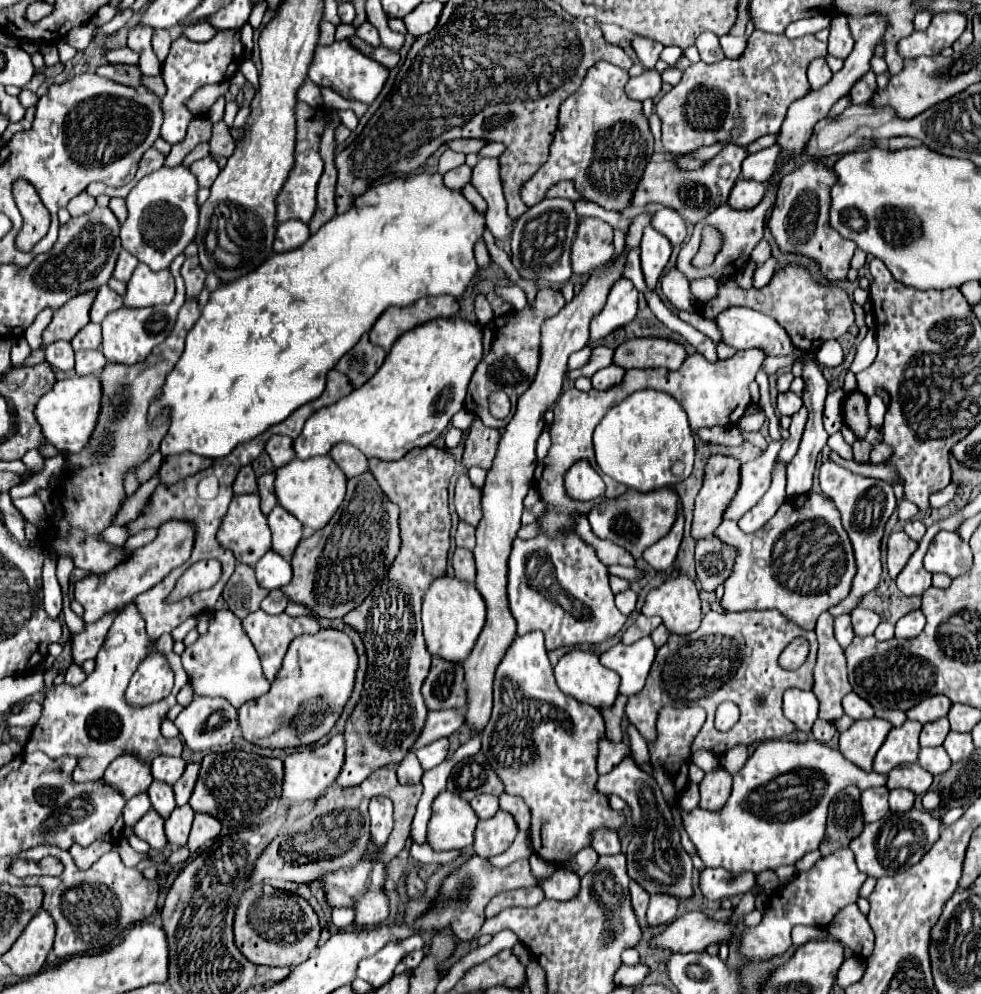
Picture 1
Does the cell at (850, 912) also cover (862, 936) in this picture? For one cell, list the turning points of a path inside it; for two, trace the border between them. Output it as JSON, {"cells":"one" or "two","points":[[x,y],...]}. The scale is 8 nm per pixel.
{"cells":"one","points":[[862,927]]}

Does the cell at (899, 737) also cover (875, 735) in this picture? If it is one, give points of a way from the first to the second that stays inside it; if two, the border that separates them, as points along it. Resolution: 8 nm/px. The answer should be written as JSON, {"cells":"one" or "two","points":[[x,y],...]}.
{"cells":"two","points":[[873,771],[875,756],[894,727]]}

